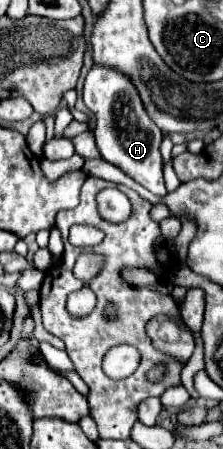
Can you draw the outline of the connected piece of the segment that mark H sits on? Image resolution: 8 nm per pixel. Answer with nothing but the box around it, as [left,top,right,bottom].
[83,65,167,197]

